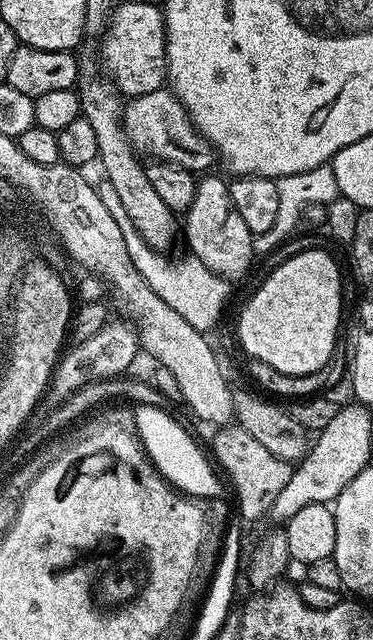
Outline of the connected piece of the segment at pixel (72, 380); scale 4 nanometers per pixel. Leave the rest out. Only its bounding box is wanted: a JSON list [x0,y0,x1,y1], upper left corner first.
[47,321,139,403]

